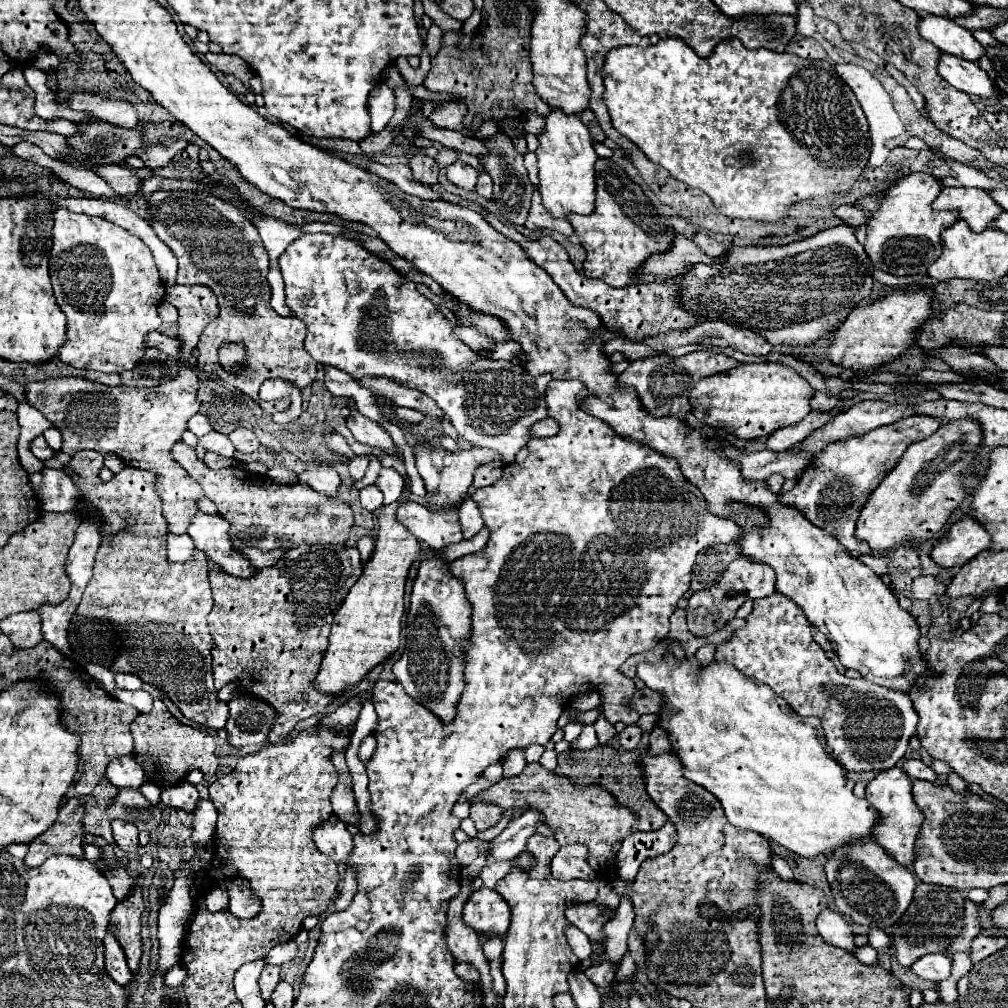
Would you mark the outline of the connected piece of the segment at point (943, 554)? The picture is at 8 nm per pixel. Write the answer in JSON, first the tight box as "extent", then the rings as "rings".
{"extent":[930,515,992,567],"rings":[[[966,515],[952,523],[950,531],[930,551],[930,557],[942,567],[964,565],[980,551],[990,547],[990,541],[992,537],[986,525],[972,515]]]}

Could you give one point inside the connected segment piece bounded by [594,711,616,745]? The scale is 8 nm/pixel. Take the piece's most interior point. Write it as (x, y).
(605, 730)

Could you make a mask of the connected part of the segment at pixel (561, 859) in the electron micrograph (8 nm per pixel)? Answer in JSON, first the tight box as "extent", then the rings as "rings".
{"extent":[550,843,595,879],"rings":[[[580,843],[560,847],[550,869],[554,879],[592,879],[595,873],[588,864],[588,848]]]}

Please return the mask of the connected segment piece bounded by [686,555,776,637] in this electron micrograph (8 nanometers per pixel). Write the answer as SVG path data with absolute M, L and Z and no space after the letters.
M738 555L728 569L724 571L722 579L710 587L710 589L702 589L696 591L690 599L688 599L688 607L686 607L686 619L688 619L688 629L692 635L696 637L706 637L714 631L720 631L724 627L724 623L728 619L732 619L736 615L736 609L746 601L746 599L756 599L756 597L768 597L772 595L774 589L774 573L770 569L770 565L764 563L752 563L748 557Z

